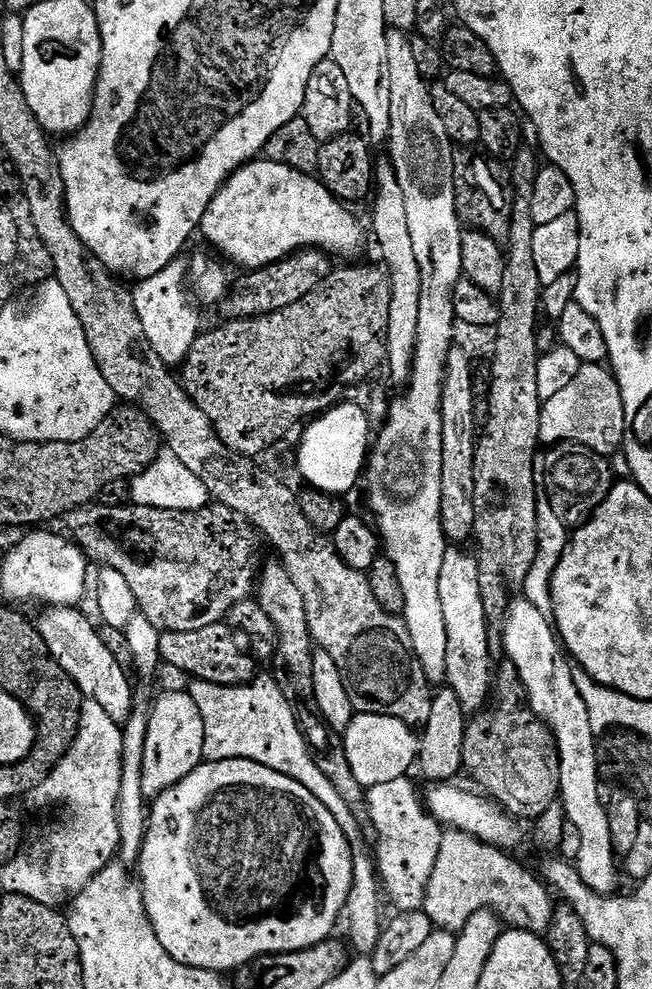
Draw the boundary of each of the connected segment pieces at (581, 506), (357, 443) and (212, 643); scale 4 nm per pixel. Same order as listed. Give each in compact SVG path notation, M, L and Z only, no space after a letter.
M557 444L547 451L542 456L542 488L548 491L546 499L554 508L554 514L569 526L586 523L614 483L611 459L581 444Z
M341 402L335 408L315 417L307 425L304 437L300 440L300 453L296 456L296 464L304 475L305 485L318 492L333 497L343 497L356 483L361 483L362 473L370 455L370 425L363 407Z
M226 622L194 631L168 631L160 635L160 658L167 666L190 674L189 677L214 682L215 685L244 685L252 683L258 674L258 662L239 642L237 631Z

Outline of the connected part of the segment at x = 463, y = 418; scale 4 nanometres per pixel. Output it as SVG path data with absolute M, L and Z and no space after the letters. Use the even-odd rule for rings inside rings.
M453 347L446 357L440 413L442 414L442 498L441 521L449 541L471 541L474 530L474 458L478 425L474 422L472 364L462 349Z

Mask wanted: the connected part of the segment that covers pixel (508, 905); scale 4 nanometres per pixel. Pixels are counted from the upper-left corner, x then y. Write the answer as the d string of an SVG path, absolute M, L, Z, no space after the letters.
M445 831L422 910L440 930L459 930L478 911L492 909L509 929L547 933L552 925L553 893L543 879L535 880L512 856L515 855L505 849L465 836L463 832Z

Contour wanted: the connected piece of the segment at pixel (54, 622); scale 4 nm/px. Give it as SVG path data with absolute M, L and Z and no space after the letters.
M45 607L40 620L35 621L36 629L42 634L50 654L74 678L74 682L80 688L87 699L98 702L114 722L123 726L131 716L133 705L134 684L131 684L129 673L118 666L118 658L106 650L102 642L97 625L92 625L86 617L80 613L79 607L54 608Z

